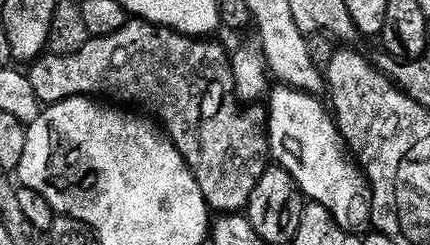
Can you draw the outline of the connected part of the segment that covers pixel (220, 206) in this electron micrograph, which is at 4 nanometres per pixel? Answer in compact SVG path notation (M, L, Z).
M132 18L116 33L89 38L77 53L41 56L26 75L44 106L71 96L107 98L120 106L141 104L153 112L148 114L155 117L188 163L209 209L216 214L240 214L247 209L258 178L270 164L266 116L256 106L242 110L234 95L229 53L214 41L183 36Z

